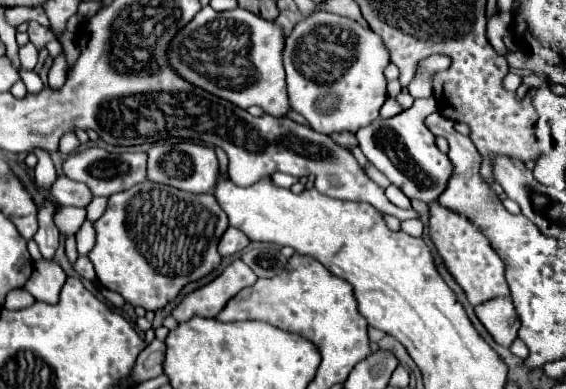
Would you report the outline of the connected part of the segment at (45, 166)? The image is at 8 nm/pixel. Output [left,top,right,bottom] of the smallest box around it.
[33,148,57,188]

